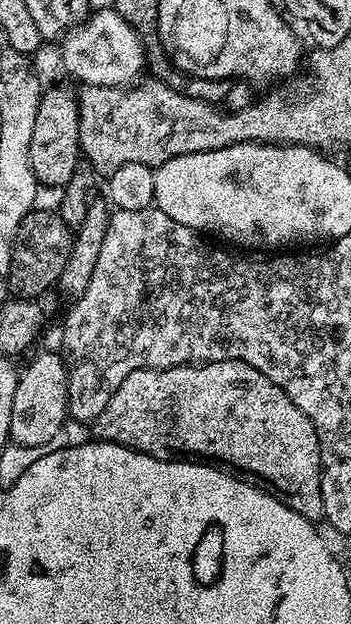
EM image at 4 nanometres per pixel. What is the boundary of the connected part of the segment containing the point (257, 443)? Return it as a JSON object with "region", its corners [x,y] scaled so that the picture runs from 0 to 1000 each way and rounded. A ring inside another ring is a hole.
{"region":[[[632,577],[630,580],[573,580],[544,587],[499,587],[470,593],[405,591],[370,596],[370,603],[359,603],[359,609],[348,609],[348,615],[336,615],[336,628],[325,628],[325,635],[313,635],[313,647],[302,647],[302,654],[291,654],[291,660],[279,665],[274,675],[259,678],[256,689],[262,689],[259,700],[265,704],[288,708],[322,708],[339,715],[387,721],[396,728],[425,728],[433,734],[578,737],[593,744],[624,744],[652,760],[672,761],[701,776],[732,779],[738,785],[778,792],[783,798],[803,801],[803,808],[815,808],[815,814],[838,814],[838,821],[849,821],[849,827],[872,827],[872,833],[903,840],[923,837],[923,803],[917,801],[917,776],[912,774],[917,748],[906,692],[889,675],[872,667],[872,660],[860,660],[860,654],[849,654],[849,647],[838,647],[838,641],[826,641],[826,635],[815,635],[815,628],[781,615],[781,609],[769,609],[755,599],[735,596],[735,590],[724,590],[698,580]]]}

